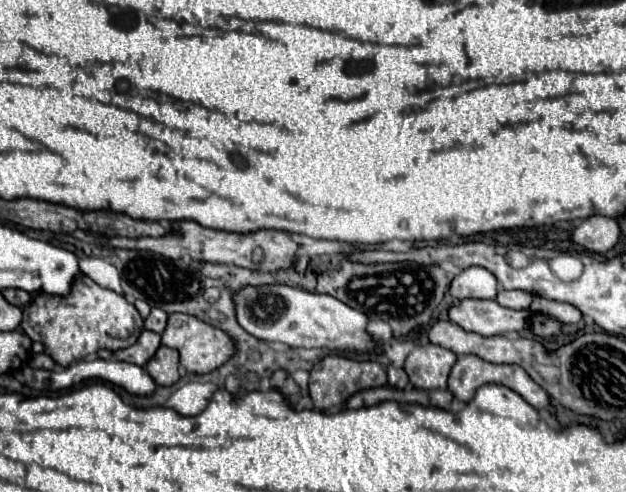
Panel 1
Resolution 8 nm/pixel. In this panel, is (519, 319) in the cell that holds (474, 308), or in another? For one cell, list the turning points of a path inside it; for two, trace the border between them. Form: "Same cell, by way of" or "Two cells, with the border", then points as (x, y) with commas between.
Same cell, by way of (491, 328)

